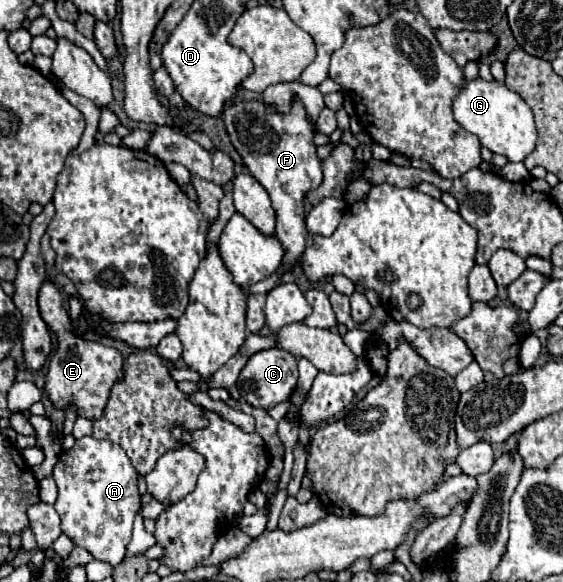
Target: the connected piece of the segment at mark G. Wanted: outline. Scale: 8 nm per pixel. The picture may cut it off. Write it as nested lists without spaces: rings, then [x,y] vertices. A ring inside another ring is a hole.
[[[468,81],[454,99],[454,119],[470,133],[474,133],[492,153],[504,155],[508,161],[524,161],[536,147],[534,117],[526,101],[498,81]]]

